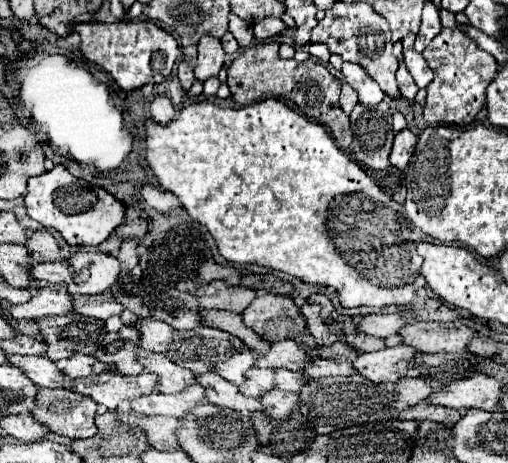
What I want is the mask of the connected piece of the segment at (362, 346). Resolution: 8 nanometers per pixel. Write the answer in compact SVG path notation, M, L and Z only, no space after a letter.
M356 334L356 336L352 338L350 346L352 346L356 352L376 352L376 350L386 348L386 346L384 346L384 340L374 338L374 336L366 336L366 334Z

